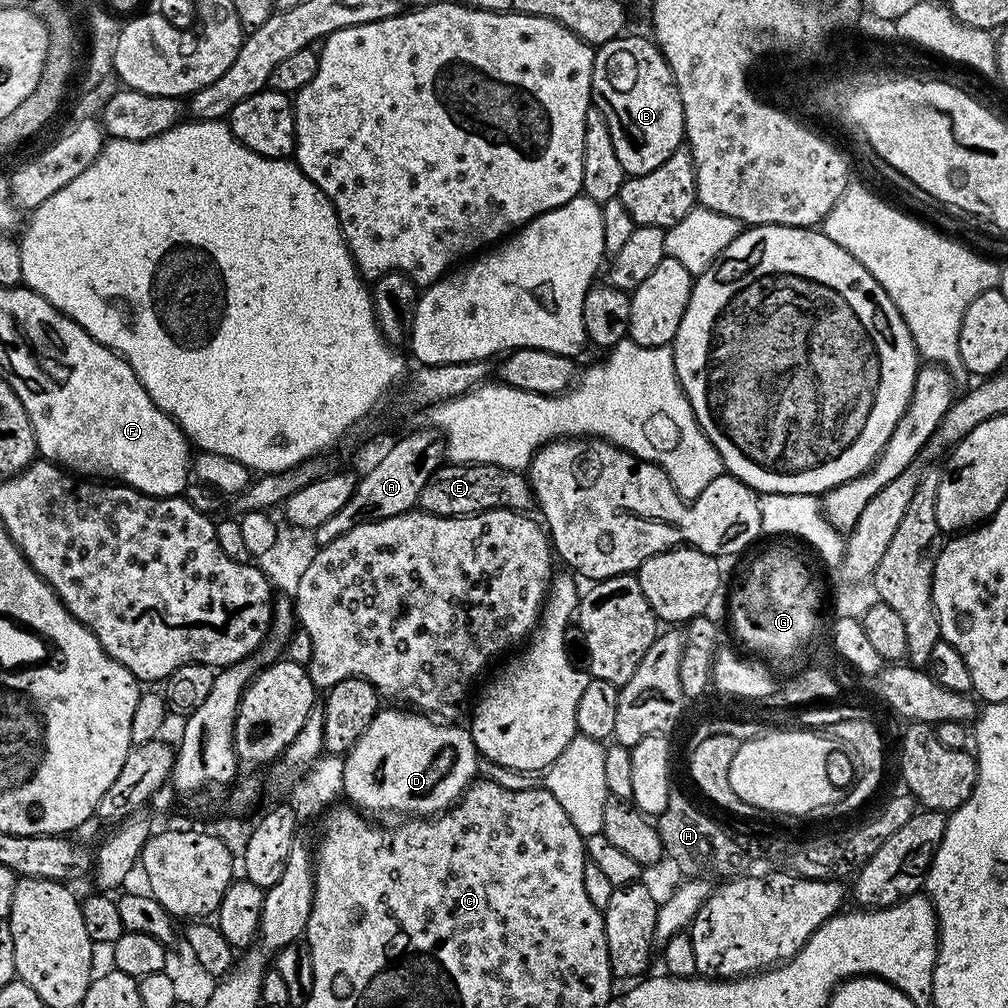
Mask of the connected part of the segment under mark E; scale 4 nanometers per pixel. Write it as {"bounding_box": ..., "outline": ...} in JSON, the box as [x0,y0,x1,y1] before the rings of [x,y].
{"bounding_box":[419,462,534,516],"outline":[[[445,462],[441,464],[437,472],[430,474],[430,482],[422,486],[420,495],[419,511],[429,512],[435,516],[475,516],[477,512],[486,510],[514,510],[515,512],[527,513],[528,507],[533,507],[534,497],[532,483],[528,481],[523,471],[494,466],[493,464],[454,464]]]}

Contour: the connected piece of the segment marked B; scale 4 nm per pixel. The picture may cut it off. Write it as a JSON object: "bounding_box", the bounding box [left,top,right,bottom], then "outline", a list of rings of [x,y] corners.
{"bounding_box":[592,34,685,176],"outline":[[[621,34],[595,49],[592,102],[606,118],[618,162],[628,176],[658,170],[685,143],[684,111],[668,61],[651,39]]]}

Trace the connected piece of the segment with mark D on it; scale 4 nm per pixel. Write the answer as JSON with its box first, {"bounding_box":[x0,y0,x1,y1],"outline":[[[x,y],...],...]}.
{"bounding_box":[343,706,478,818],"outline":[[[404,706],[381,707],[365,732],[343,757],[345,797],[365,813],[401,812],[404,818],[427,818],[447,812],[478,776],[478,753],[472,733]]]}

